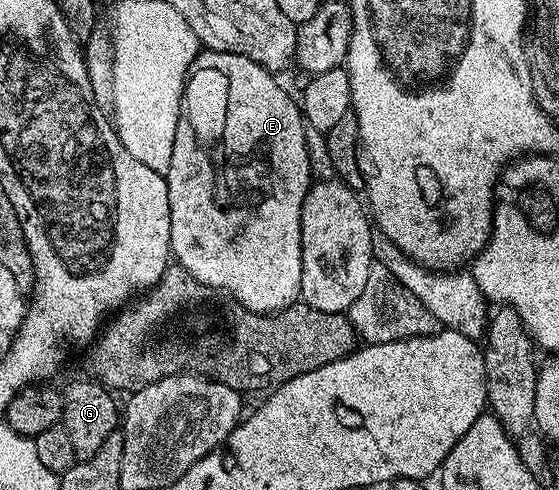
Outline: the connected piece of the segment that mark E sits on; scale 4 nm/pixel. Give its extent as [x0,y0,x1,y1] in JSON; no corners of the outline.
[164,49,312,314]

